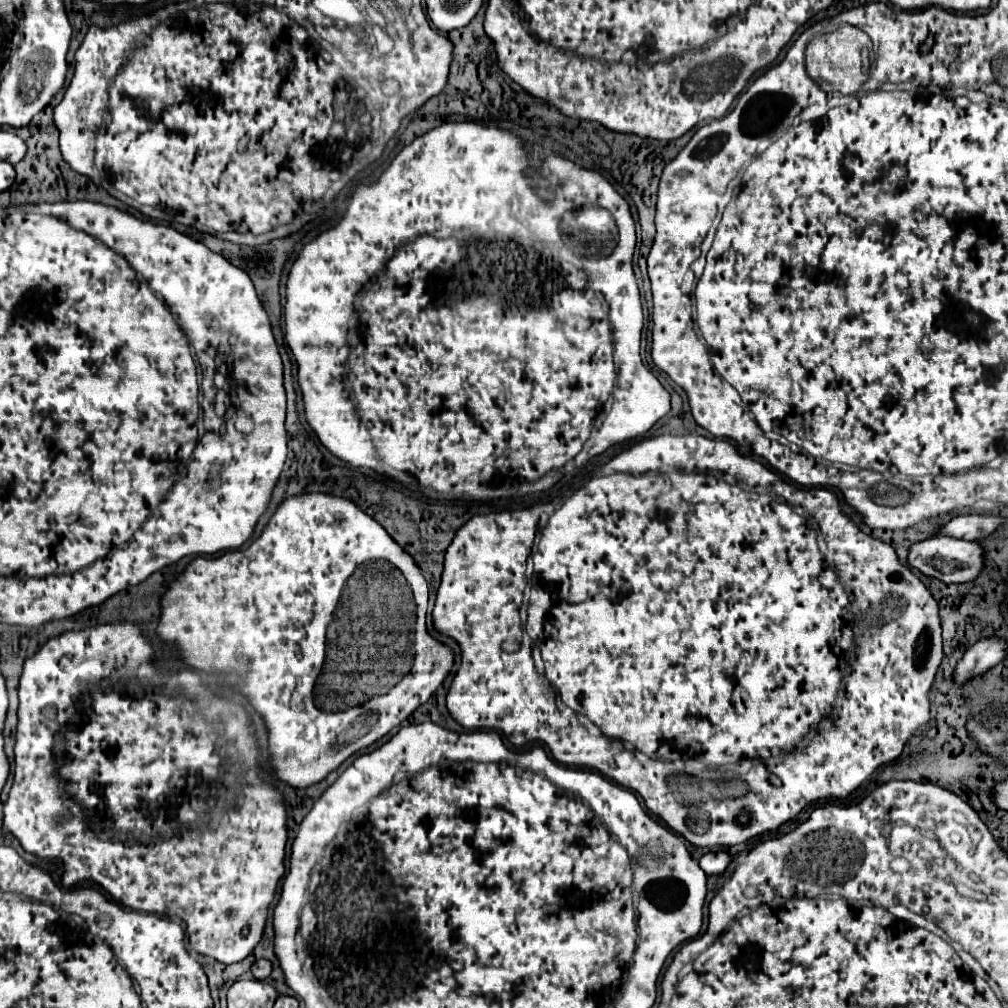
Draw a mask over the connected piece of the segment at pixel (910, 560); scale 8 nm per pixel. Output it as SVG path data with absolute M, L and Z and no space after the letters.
M937 536L937 538L929 538L913 544L907 554L907 564L923 572L925 576L937 578L941 582L969 582L969 580L975 580L983 568L983 550L977 542Z

